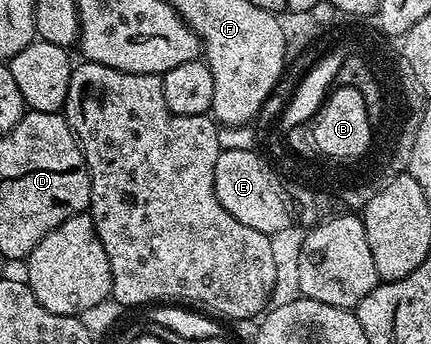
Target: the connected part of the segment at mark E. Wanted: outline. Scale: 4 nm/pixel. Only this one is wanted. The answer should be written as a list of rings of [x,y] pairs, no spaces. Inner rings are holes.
[[[256,149],[221,151],[219,160],[215,160],[215,196],[239,224],[247,224],[247,228],[255,228],[255,232],[277,236],[288,224],[289,216],[291,220],[291,214],[278,183],[257,153]]]

